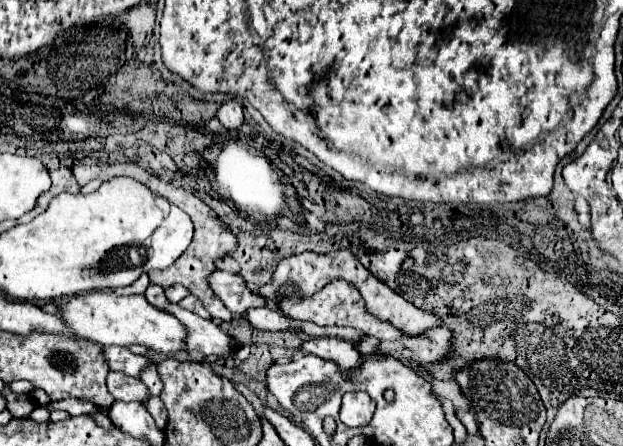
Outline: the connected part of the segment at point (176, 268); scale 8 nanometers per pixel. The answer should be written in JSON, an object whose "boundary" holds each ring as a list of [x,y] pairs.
{"boundary":[[[96,164],[96,166],[72,166],[72,174],[74,174],[74,178],[76,178],[76,182],[78,184],[86,184],[88,180],[92,180],[92,178],[100,178],[100,180],[110,180],[110,178],[114,178],[114,176],[130,176],[130,178],[134,178],[134,180],[138,180],[138,182],[142,182],[142,184],[146,184],[150,190],[154,190],[154,192],[158,192],[160,196],[164,196],[170,204],[176,204],[180,210],[184,210],[188,216],[190,216],[190,220],[194,222],[194,238],[192,238],[192,242],[190,242],[190,246],[188,246],[188,250],[170,266],[170,268],[166,268],[166,270],[150,270],[148,272],[148,276],[150,276],[150,282],[152,284],[158,284],[158,286],[162,286],[162,288],[168,288],[168,286],[172,286],[172,284],[182,284],[182,286],[186,286],[202,304],[204,304],[204,308],[210,312],[210,316],[214,318],[214,320],[222,320],[222,322],[228,322],[228,320],[232,320],[232,312],[222,304],[222,300],[218,300],[218,296],[210,290],[210,286],[208,286],[208,274],[210,272],[214,272],[214,260],[216,258],[222,258],[224,254],[232,254],[234,250],[236,250],[236,238],[234,238],[234,234],[230,232],[230,228],[198,198],[198,196],[194,196],[190,190],[186,190],[186,188],[174,188],[170,182],[162,182],[162,180],[158,180],[158,178],[154,178],[150,172],[146,172],[142,166],[138,166],[138,164]]]}

